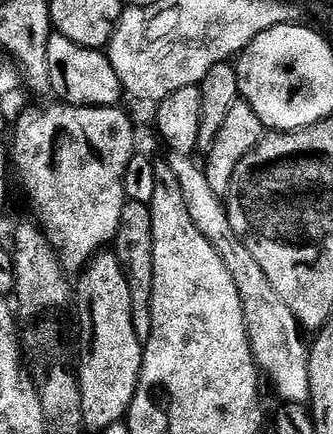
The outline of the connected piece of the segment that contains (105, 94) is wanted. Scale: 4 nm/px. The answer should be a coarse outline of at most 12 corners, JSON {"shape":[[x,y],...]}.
{"shape":[[48,41],[53,98],[116,107],[122,82],[105,50]]}

